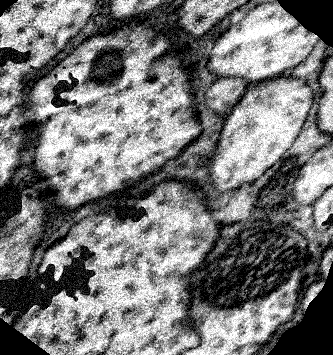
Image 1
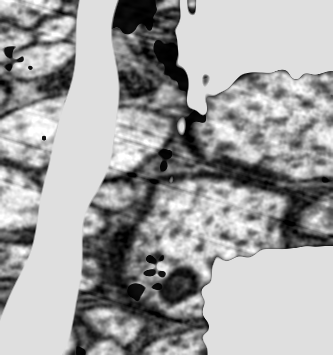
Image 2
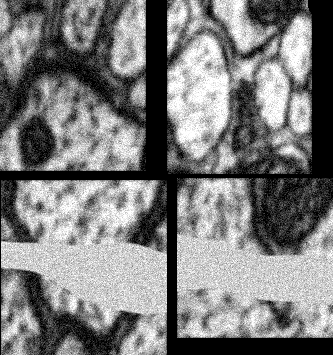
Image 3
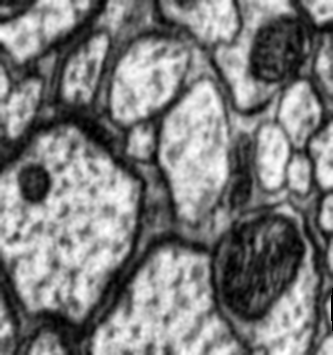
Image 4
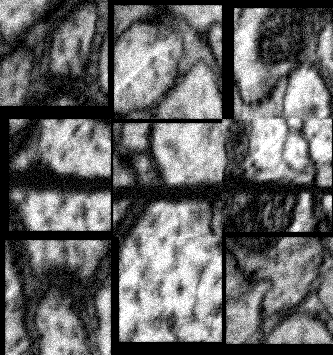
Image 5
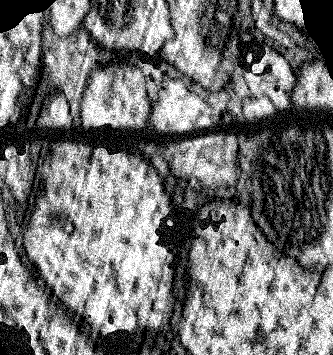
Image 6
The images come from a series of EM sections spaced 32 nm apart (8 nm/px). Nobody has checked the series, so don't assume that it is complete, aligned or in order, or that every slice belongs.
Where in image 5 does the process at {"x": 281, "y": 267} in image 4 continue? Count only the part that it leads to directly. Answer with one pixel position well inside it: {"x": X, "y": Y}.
{"x": 263, "y": 217}

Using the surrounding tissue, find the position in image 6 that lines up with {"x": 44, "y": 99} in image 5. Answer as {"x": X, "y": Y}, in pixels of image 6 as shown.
{"x": 48, "y": 147}

